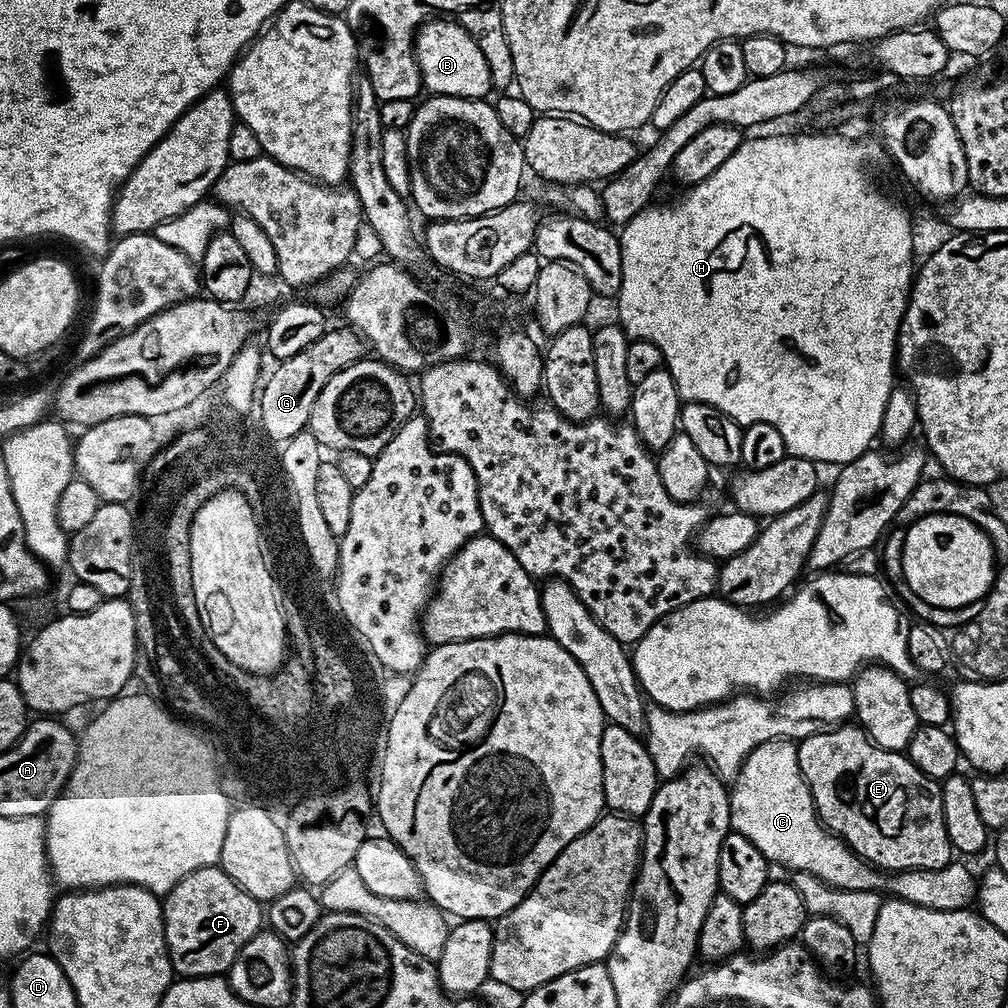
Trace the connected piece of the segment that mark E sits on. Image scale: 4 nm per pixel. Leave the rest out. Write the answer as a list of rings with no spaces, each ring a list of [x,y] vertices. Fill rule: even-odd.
[[[845,722],[799,741],[796,753],[804,780],[812,789],[812,800],[820,823],[869,864],[893,873],[934,870],[946,866],[953,859],[954,849],[942,818],[940,784],[922,774],[922,770],[918,770],[904,752],[880,748],[864,733],[863,728]]]

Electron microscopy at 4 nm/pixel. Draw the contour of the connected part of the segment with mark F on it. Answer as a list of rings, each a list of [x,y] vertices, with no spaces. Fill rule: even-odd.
[[[219,866],[199,868],[163,897],[164,941],[177,977],[218,976],[227,973],[234,958],[261,931],[266,916],[261,901],[242,890]]]

